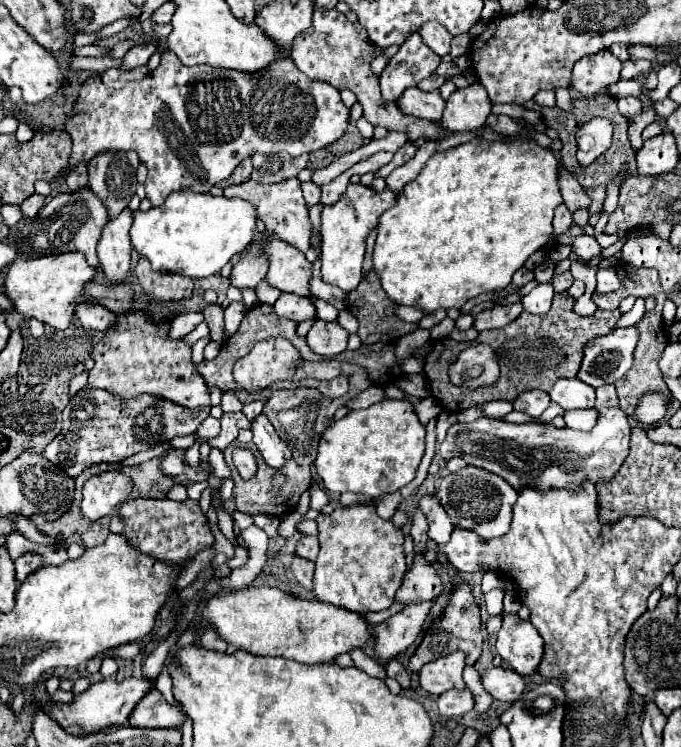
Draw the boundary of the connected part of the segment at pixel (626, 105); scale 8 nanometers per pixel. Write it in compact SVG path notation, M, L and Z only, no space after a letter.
M623 97L623 99L617 99L617 105L619 105L621 115L625 115L627 119L633 119L635 115L639 115L639 113L643 111L643 103L641 103L637 97Z

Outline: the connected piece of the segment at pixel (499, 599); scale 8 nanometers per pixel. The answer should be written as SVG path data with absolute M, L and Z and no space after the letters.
M493 589L485 595L489 615L501 615L503 613L503 595L505 595L503 589Z

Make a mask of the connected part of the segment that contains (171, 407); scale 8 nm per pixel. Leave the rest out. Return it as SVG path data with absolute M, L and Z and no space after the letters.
M83 387L71 395L63 411L63 431L45 447L43 455L69 477L77 477L85 467L95 463L119 463L143 449L155 447L179 435L191 435L209 415L203 407L185 409L173 401L157 395L139 395L133 399L119 399L111 391Z

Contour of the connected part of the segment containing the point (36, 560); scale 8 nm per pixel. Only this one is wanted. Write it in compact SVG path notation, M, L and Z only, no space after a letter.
M27 553L27 555L21 555L17 561L15 561L15 569L17 569L17 581L21 583L27 575L31 575L33 571L37 571L41 567L41 557L35 555L35 553Z

